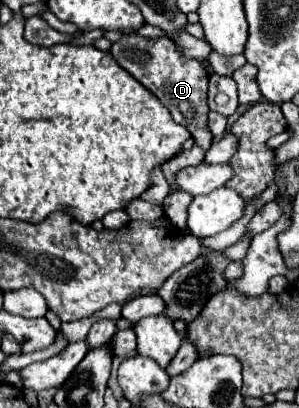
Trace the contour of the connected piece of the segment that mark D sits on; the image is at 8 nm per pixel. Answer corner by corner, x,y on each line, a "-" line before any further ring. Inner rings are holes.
130,33
122,41
114,43
110,53
120,67
124,67
134,79
138,79
148,91
152,91
160,99
160,103
166,105
166,109
170,111
176,123
190,129
196,145
200,145
204,151
210,147
212,133
208,131
208,125
206,125
208,111
210,111
206,103
208,75
198,61
184,59
176,43
172,43
172,39
168,37
156,37
146,41
138,33

